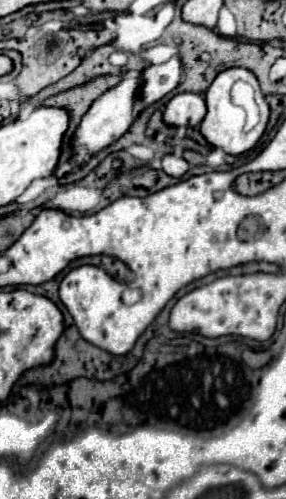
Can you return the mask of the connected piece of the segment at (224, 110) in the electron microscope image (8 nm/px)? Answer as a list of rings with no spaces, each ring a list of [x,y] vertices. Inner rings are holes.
[[[228,68],[228,70],[220,72],[220,74],[216,76],[216,80],[210,84],[210,88],[206,90],[206,108],[208,108],[208,112],[206,112],[206,118],[204,118],[202,124],[200,124],[200,134],[202,134],[214,148],[220,148],[220,150],[224,150],[226,154],[232,154],[232,156],[238,156],[238,154],[248,152],[248,150],[260,140],[260,136],[262,136],[264,130],[266,130],[268,114],[270,114],[270,108],[268,108],[268,104],[266,104],[266,100],[264,100],[264,94],[262,94],[260,86],[258,86],[256,76],[254,76],[250,70],[246,70],[246,68]],[[236,80],[244,80],[244,82],[252,84],[252,88],[254,88],[254,92],[256,92],[256,96],[254,96],[254,98],[256,98],[256,104],[260,106],[260,124],[256,124],[250,132],[244,132],[244,110],[242,110],[240,106],[234,106],[232,100],[230,100],[230,88],[232,88],[232,84],[234,84]]]

